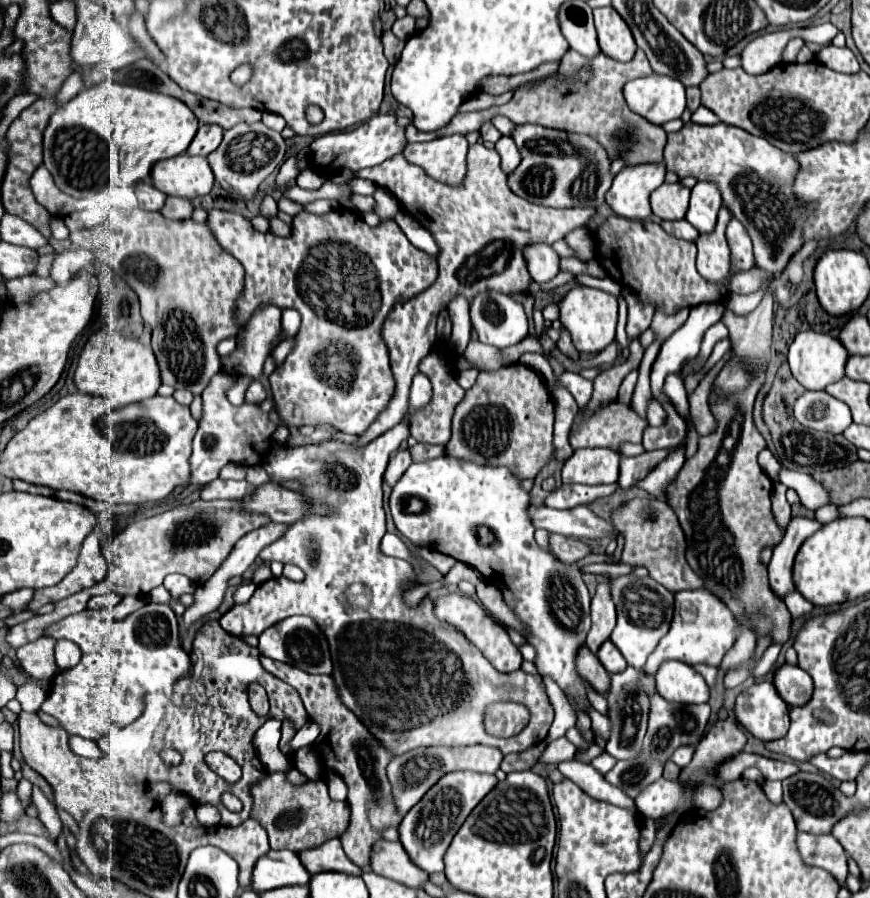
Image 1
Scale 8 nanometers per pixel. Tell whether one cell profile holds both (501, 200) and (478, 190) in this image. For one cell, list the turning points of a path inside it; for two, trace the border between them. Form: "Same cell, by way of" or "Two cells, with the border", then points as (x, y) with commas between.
Same cell, by way of (486, 206)

